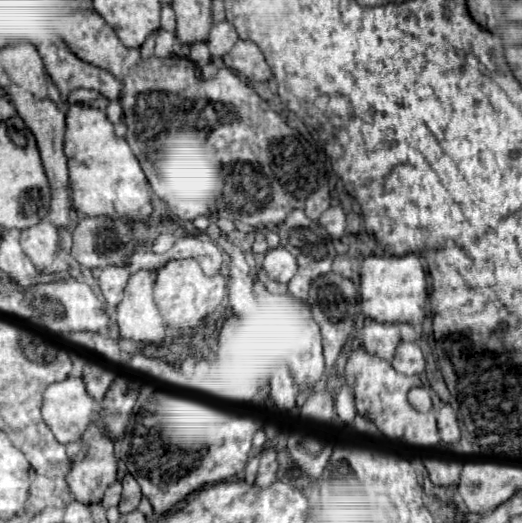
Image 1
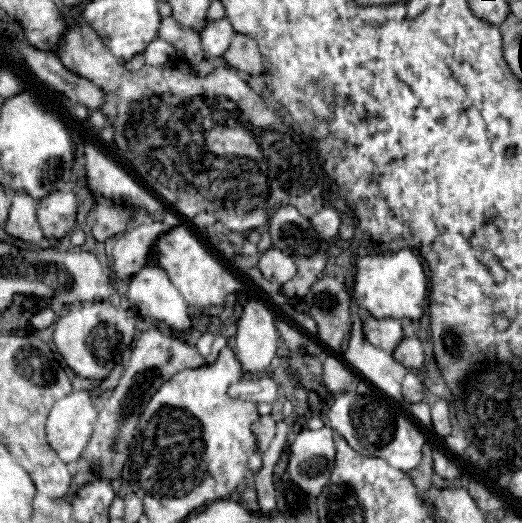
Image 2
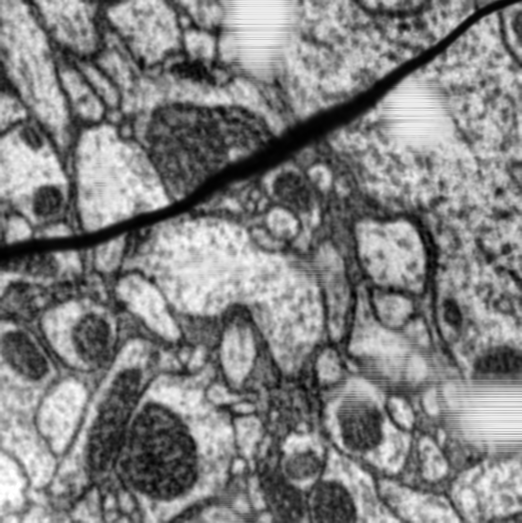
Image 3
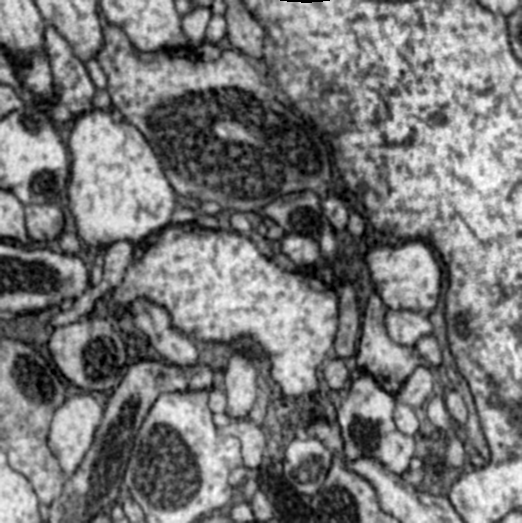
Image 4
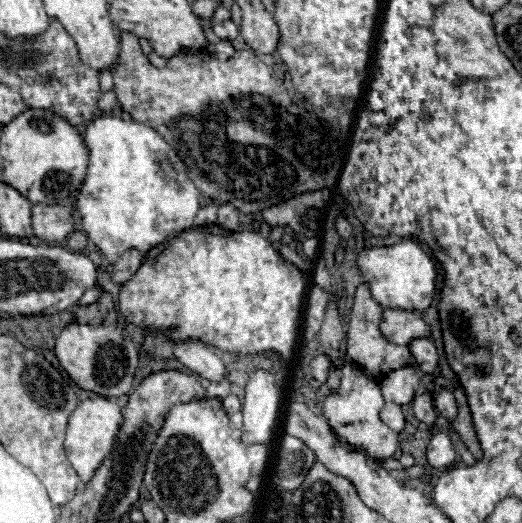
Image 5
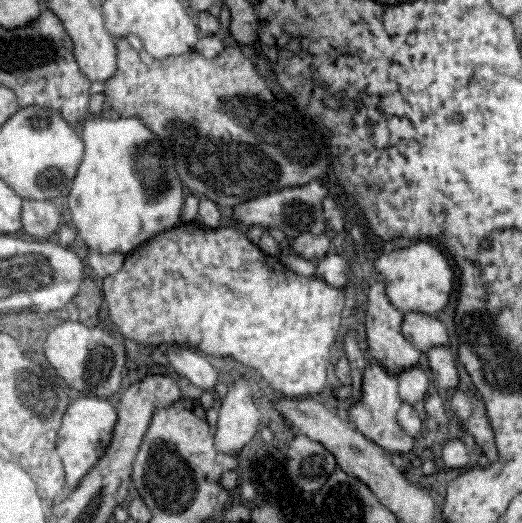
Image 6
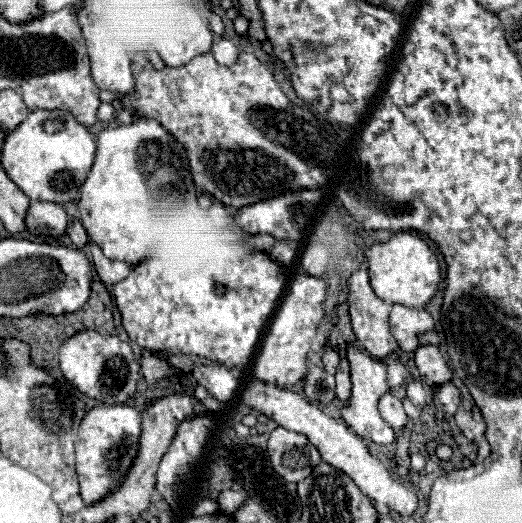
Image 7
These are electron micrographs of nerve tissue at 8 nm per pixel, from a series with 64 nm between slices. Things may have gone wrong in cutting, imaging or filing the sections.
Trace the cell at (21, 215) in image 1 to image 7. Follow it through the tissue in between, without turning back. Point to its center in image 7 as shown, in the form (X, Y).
(49, 156)

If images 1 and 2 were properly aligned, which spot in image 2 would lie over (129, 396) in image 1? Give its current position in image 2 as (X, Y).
(130, 411)

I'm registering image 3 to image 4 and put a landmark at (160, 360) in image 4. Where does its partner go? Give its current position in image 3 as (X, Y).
(153, 345)

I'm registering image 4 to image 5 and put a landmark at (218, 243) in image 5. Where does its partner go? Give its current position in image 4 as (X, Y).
(198, 239)

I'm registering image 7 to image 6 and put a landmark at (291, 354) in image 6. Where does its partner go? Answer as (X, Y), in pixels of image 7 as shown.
(273, 346)

